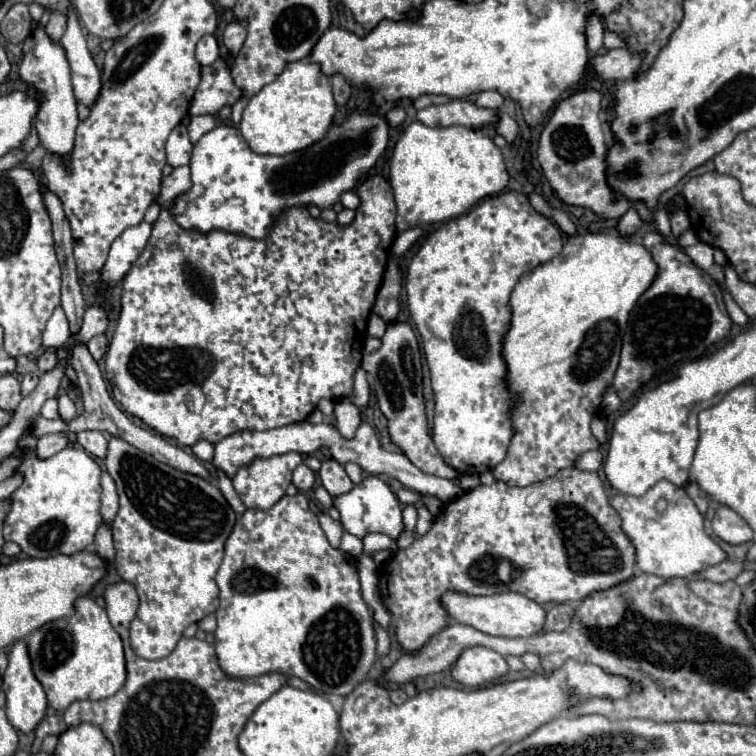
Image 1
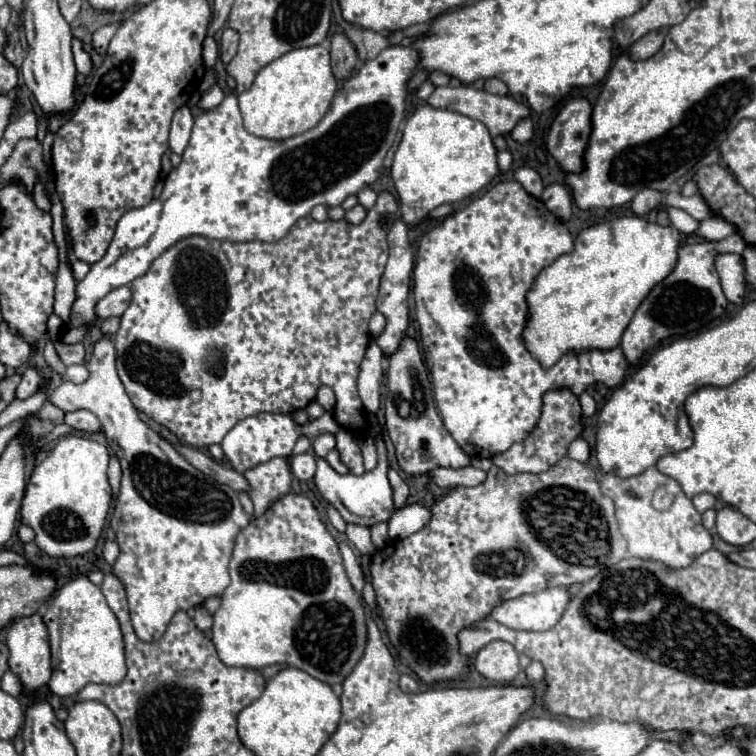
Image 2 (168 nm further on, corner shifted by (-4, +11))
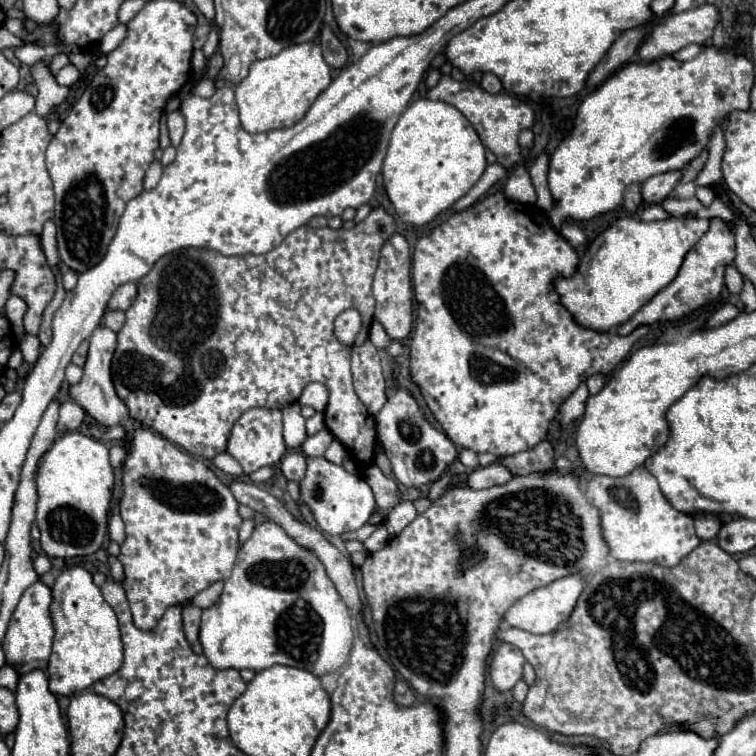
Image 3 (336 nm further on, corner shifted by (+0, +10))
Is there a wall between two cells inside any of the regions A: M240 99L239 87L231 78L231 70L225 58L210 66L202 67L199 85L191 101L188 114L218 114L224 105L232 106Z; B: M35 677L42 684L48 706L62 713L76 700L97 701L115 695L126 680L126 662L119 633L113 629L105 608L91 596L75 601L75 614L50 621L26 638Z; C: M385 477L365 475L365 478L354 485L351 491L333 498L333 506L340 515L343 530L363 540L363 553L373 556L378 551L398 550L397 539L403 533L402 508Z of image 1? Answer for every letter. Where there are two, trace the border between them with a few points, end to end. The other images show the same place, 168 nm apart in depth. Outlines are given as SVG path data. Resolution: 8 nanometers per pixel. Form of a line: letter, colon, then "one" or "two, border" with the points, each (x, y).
A: one
B: one
C: two, border (363, 539), (369, 532), (389, 534), (396, 539)

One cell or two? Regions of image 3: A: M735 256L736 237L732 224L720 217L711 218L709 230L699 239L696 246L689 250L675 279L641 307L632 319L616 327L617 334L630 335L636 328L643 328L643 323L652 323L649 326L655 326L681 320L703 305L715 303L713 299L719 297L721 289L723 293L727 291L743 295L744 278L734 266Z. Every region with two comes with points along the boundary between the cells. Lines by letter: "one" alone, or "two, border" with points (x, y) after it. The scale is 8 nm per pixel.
A: two, border (733, 264), (730, 264), (724, 271), (723, 285), (725, 290)

